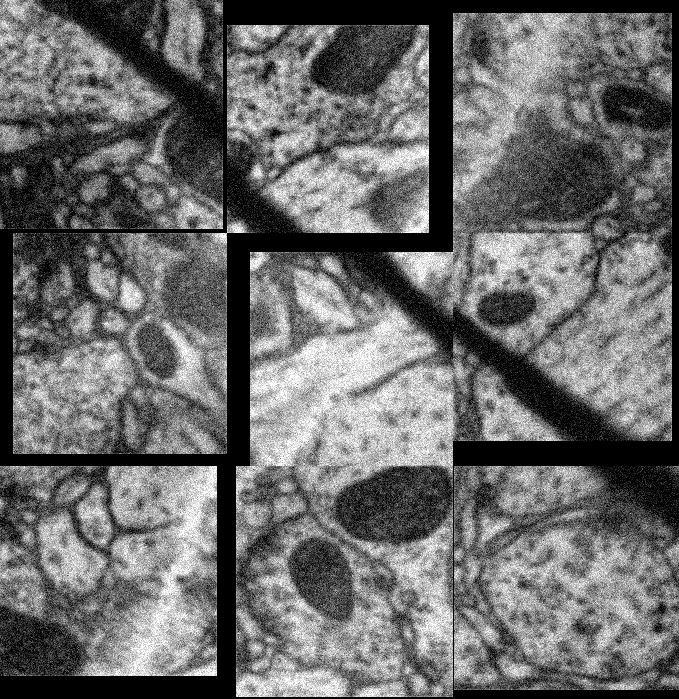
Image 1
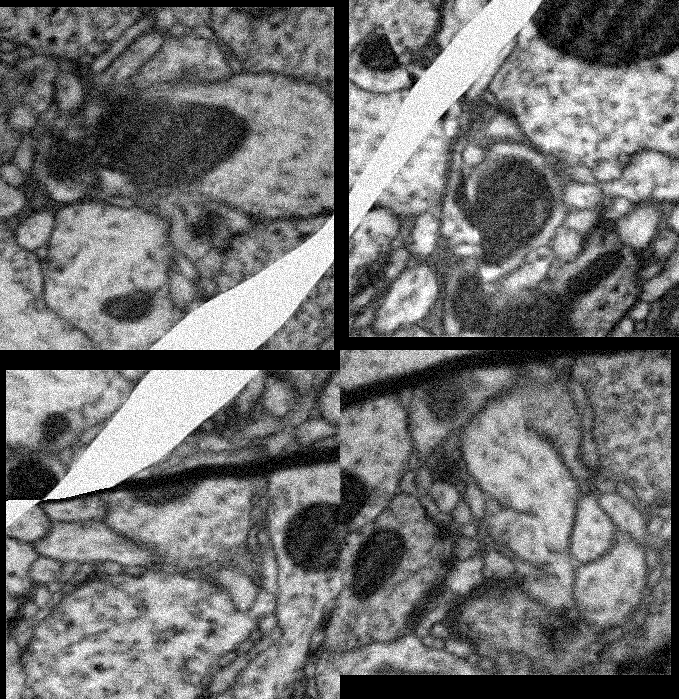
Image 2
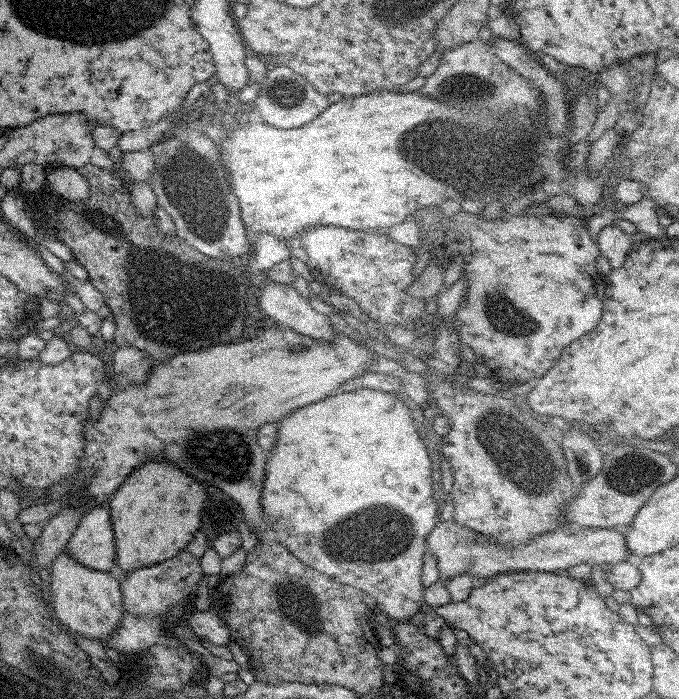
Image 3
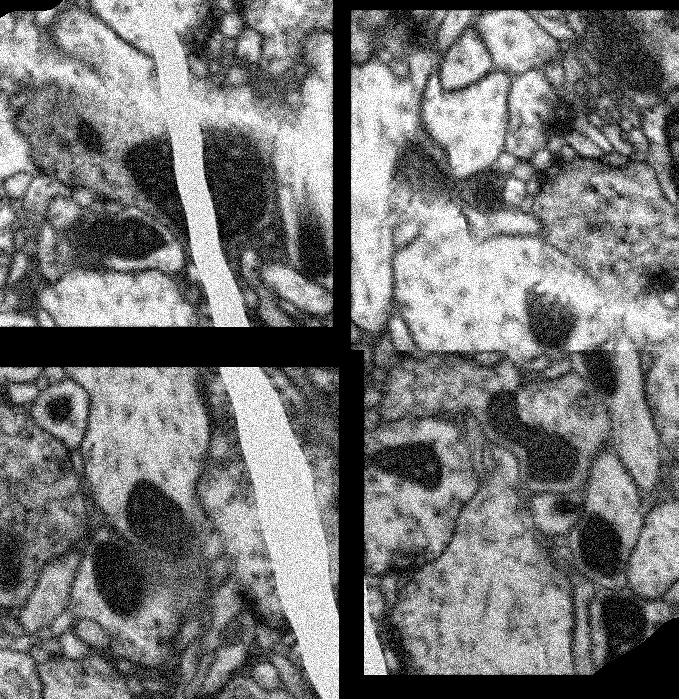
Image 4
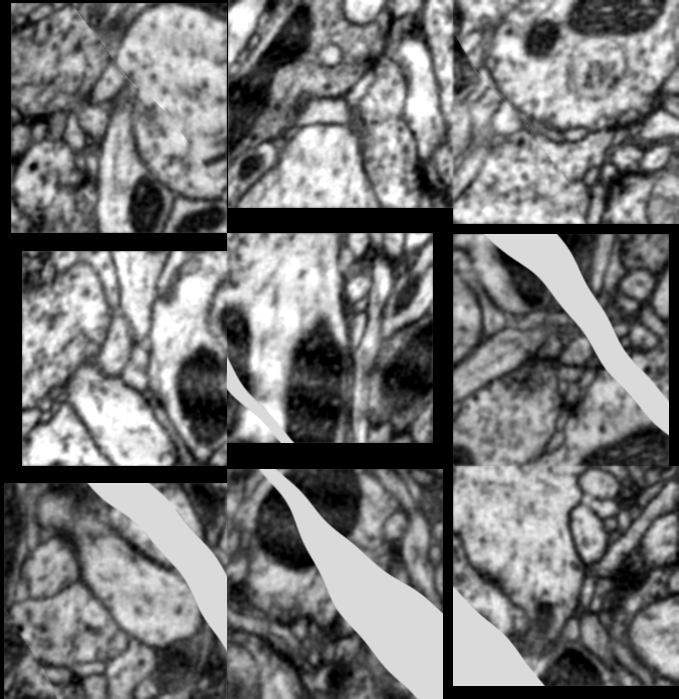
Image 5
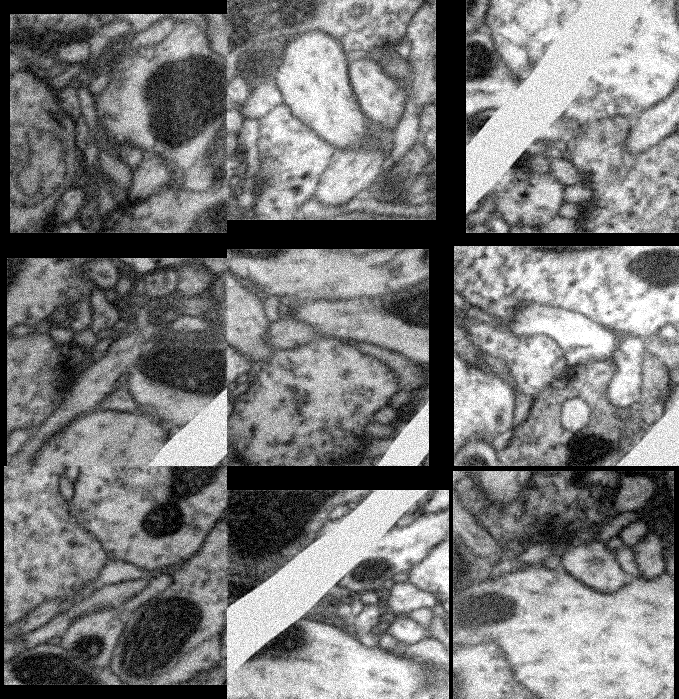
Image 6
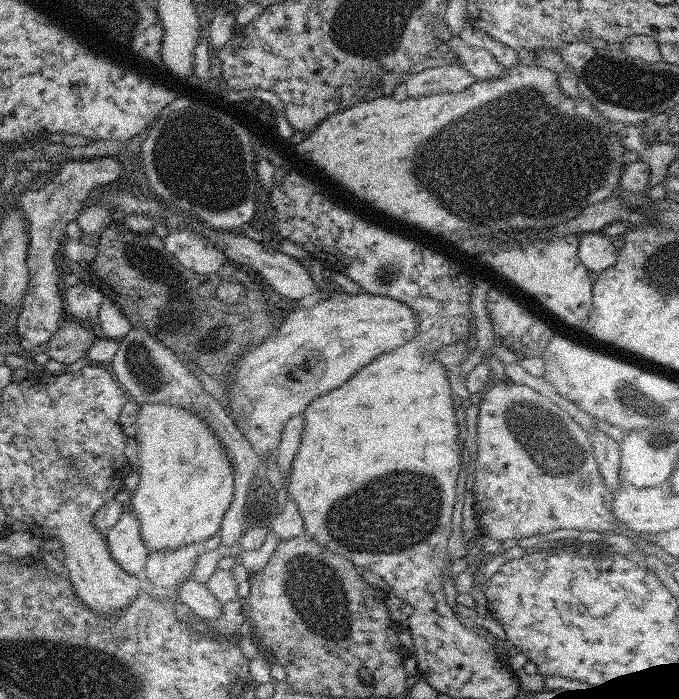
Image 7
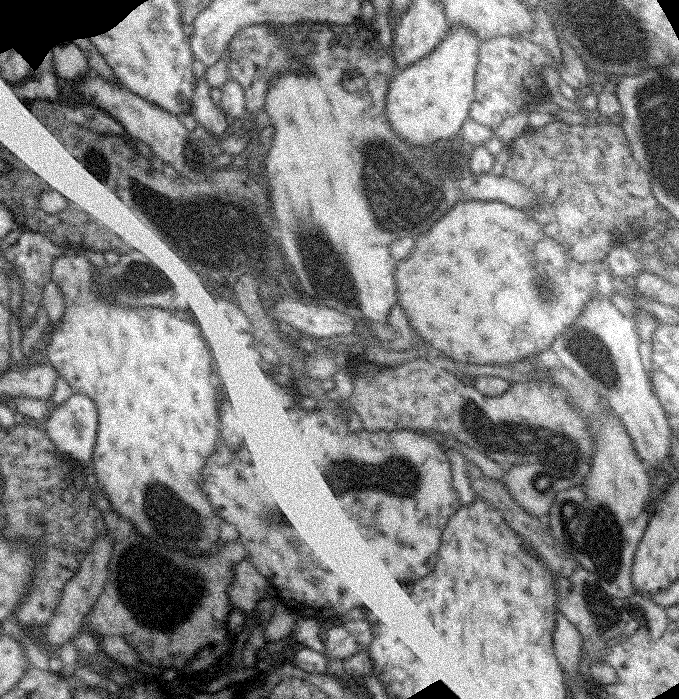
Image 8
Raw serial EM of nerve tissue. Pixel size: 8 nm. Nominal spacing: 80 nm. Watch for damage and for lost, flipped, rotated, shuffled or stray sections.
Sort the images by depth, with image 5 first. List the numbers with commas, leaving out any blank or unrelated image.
5, 6, 8, 4, 3, 2, 1, 7

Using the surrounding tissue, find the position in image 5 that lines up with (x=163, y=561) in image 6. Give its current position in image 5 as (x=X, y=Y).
(x=495, y=40)

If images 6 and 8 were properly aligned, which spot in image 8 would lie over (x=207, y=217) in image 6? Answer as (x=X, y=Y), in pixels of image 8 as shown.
(x=255, y=518)

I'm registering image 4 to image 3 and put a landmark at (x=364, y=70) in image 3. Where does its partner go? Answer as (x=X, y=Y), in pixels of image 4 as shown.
(x=61, y=489)

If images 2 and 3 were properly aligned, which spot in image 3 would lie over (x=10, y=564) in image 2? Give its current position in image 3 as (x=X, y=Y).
(x=670, y=572)

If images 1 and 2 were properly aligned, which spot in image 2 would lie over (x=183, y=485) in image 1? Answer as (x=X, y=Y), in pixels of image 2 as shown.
(x=487, y=459)

